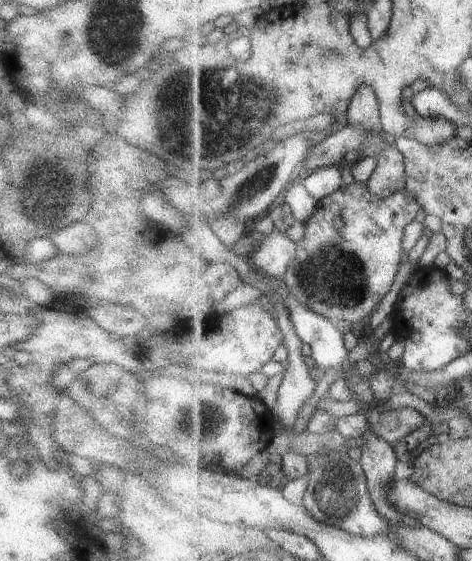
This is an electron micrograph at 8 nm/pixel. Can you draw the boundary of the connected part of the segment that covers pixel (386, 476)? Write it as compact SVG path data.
M370 429L359 438L363 445L360 462L364 466L365 475L368 478L368 488L372 503L380 511L381 517L394 526L401 528L415 528L421 525L420 521L407 512L404 512L397 504L390 500L389 489L395 481L395 467L399 463L393 445L378 438Z

